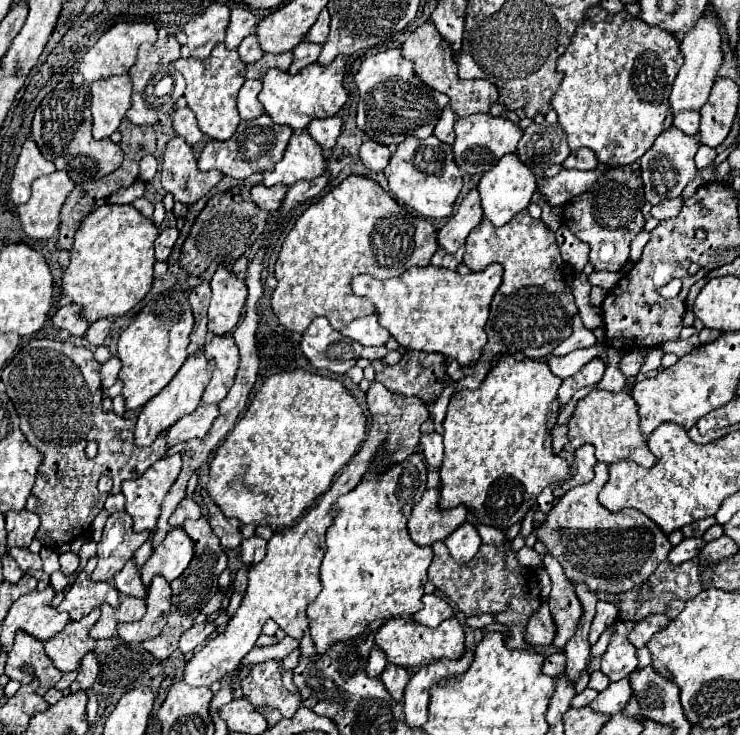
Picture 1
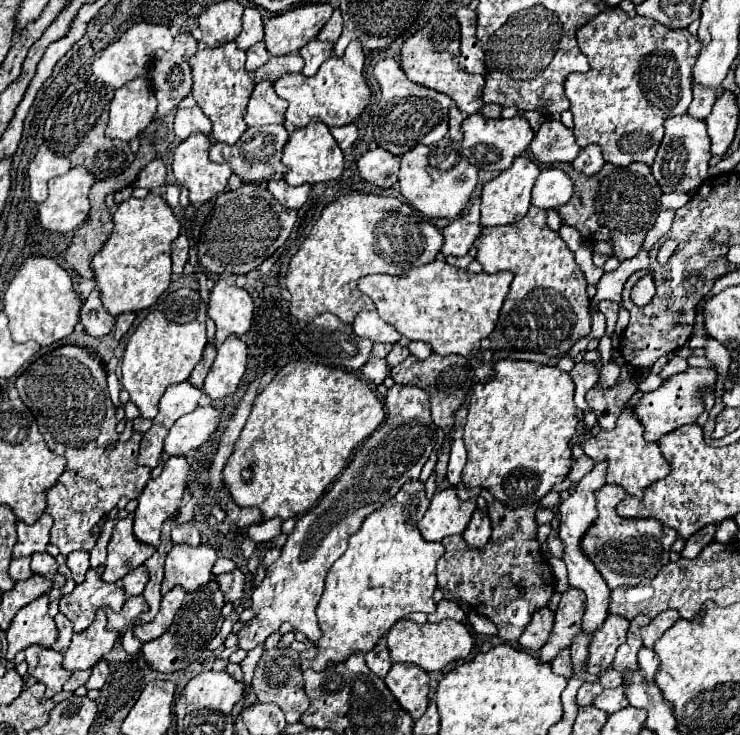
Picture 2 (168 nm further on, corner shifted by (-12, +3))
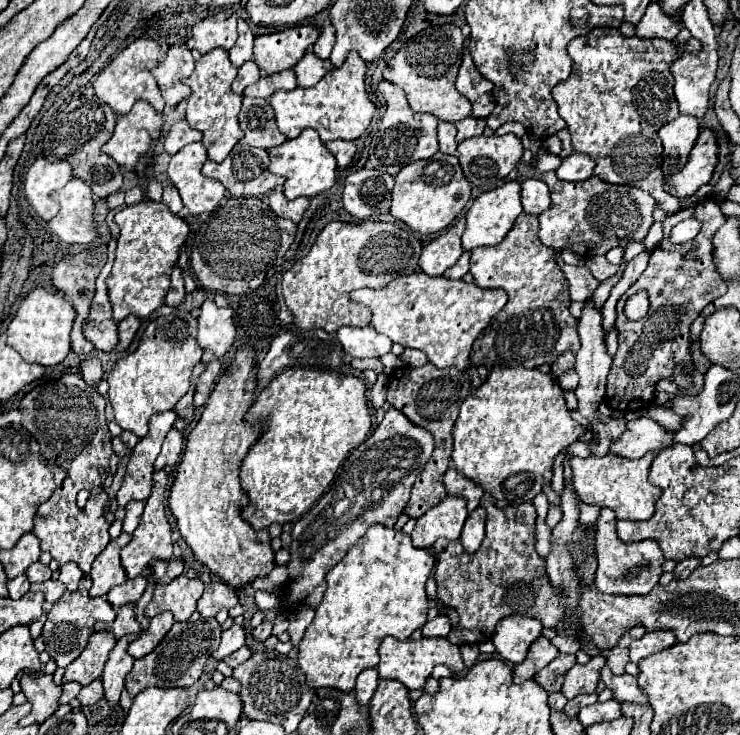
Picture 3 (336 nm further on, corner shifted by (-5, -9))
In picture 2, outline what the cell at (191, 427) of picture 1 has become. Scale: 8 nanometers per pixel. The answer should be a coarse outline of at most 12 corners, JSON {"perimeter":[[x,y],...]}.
{"perimeter":[[202,406],[178,418],[164,440],[186,456],[210,438],[220,412]]}

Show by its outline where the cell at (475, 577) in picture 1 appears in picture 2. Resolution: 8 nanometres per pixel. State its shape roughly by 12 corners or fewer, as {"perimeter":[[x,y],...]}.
{"perimeter":[[486,488],[492,536],[444,538],[438,588],[516,642],[554,584],[536,540],[538,502]]}

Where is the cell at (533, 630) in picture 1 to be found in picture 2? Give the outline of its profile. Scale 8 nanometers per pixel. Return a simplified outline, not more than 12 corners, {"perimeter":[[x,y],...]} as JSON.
{"perimeter":[[540,608],[518,638],[520,648],[532,652],[546,644],[554,612]]}

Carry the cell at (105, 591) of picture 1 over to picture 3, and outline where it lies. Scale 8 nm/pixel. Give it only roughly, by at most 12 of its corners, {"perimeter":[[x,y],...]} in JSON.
{"perimeter":[[91,578],[53,604],[45,650],[67,666],[85,648],[93,624],[113,624],[107,598],[89,596]]}

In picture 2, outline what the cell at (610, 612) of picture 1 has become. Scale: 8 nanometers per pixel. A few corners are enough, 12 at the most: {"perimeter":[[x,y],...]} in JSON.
{"perimeter":[[610,616],[592,634],[588,674],[610,668],[628,622]]}

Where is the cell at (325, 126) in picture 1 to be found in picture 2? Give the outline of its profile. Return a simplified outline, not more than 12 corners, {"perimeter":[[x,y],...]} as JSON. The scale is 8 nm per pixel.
{"perimeter":[[356,124],[330,128],[342,150],[356,142]]}

